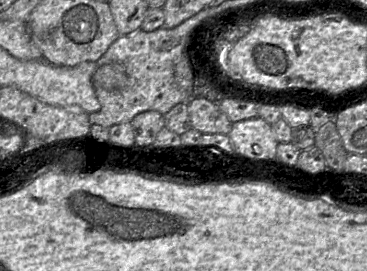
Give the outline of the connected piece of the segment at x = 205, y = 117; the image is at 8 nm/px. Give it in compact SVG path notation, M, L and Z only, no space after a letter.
M191 97L188 103L188 114L191 126L202 134L226 134L228 135L232 122L219 106L204 98Z

